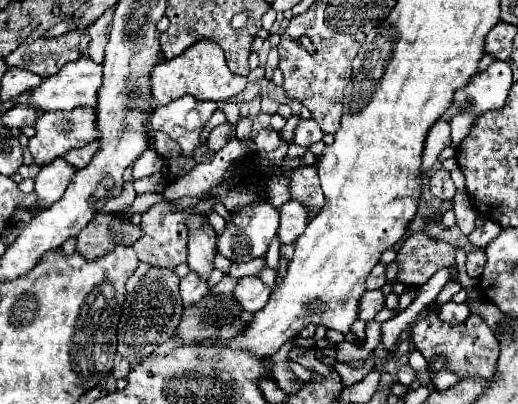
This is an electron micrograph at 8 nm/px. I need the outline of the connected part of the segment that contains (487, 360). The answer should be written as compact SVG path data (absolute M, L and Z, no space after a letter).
M433 308L433 314L421 318L421 322L413 324L411 334L413 334L413 344L415 348L431 360L437 354L443 354L447 358L447 368L457 372L461 378L469 376L479 376L479 378L491 378L495 374L497 358L499 358L499 342L493 336L491 328L479 318L479 316L469 316L463 324L457 326L443 326L437 316L439 308Z

